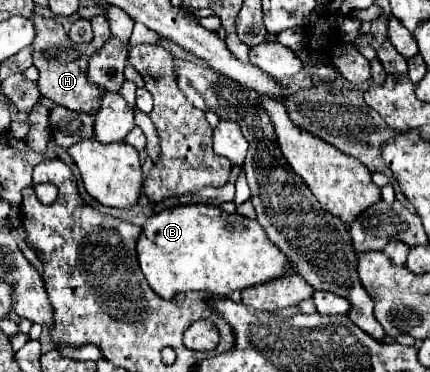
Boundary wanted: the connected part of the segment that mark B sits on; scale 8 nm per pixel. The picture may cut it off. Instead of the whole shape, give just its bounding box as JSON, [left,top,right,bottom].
[138,205,294,299]

